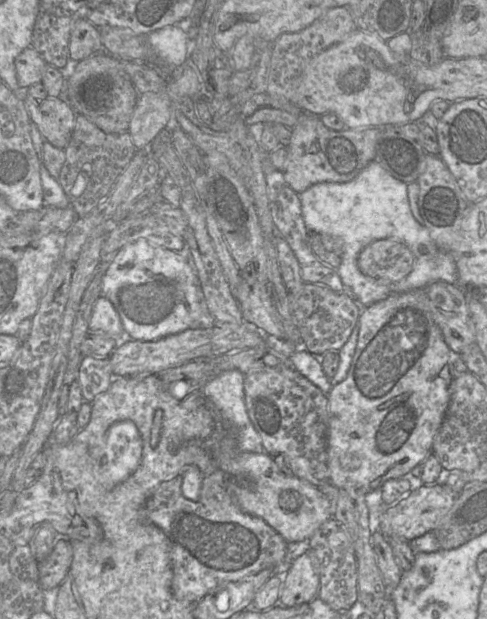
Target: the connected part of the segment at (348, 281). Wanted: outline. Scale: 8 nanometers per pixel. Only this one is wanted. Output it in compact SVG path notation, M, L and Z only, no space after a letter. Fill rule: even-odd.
M373 160L348 182L316 183L299 194L306 228L310 232L342 240L342 261L337 273L343 282L344 293L353 295L361 307L384 300L392 294L426 288L437 281L458 285L458 271L452 255L441 250L430 237L428 229L414 219L409 207L407 185ZM378 239L400 241L412 252L413 268L404 279L398 282L375 280L359 270L357 259L360 252Z

